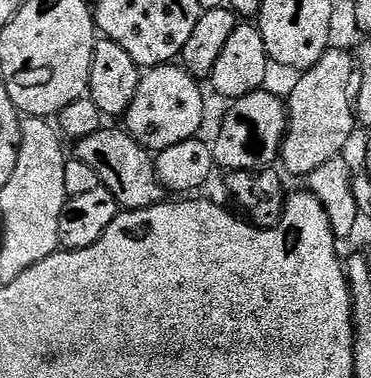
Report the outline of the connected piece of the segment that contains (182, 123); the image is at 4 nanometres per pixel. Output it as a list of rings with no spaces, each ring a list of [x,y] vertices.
[[[165,64],[145,69],[140,76],[138,92],[134,96],[128,113],[122,118],[128,135],[149,152],[159,152],[182,140],[195,137],[200,132],[198,131],[200,125],[204,122],[204,94],[200,91],[200,86],[201,83],[180,64]]]

